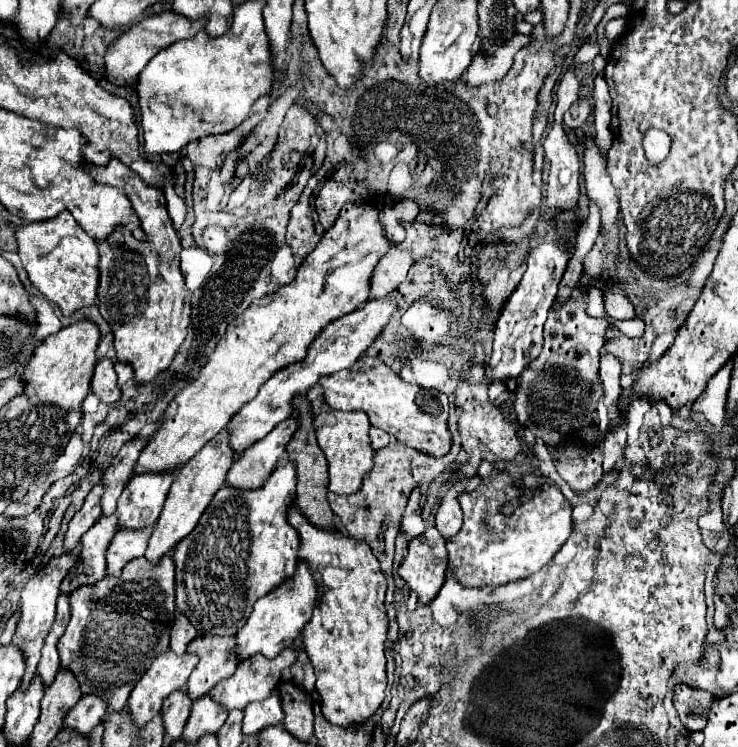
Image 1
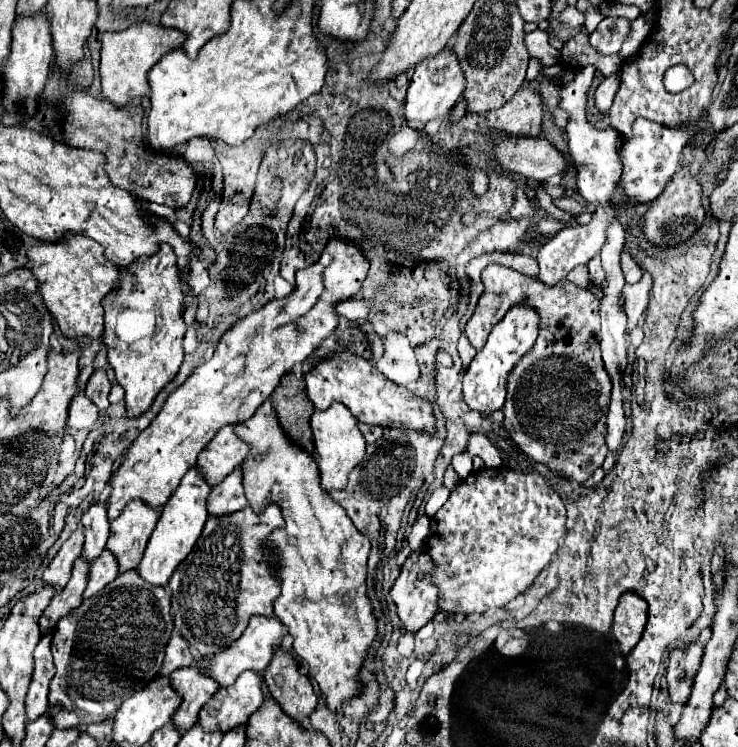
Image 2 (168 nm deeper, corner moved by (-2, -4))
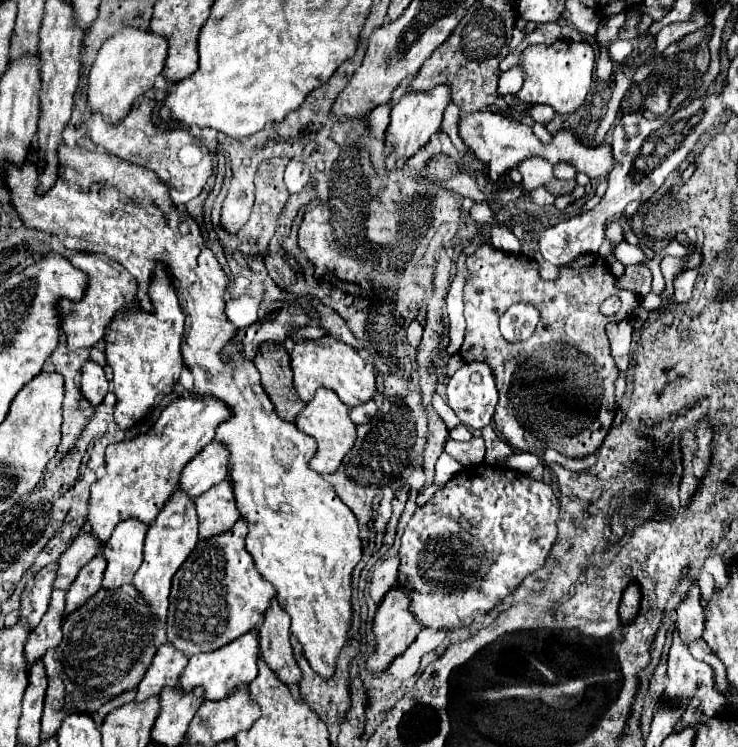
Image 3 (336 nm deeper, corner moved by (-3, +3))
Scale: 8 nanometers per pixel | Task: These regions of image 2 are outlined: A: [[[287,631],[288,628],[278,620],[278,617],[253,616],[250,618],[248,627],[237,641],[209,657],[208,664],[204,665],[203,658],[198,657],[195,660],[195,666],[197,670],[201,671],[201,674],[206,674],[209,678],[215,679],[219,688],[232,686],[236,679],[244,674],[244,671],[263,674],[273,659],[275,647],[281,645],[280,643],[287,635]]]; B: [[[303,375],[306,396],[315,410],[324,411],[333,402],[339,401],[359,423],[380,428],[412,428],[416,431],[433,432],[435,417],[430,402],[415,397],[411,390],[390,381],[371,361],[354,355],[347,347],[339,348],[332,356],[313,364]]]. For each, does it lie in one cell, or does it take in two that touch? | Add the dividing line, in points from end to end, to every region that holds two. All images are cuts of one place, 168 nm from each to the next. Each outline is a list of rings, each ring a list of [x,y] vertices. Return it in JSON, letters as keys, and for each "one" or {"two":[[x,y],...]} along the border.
{"A":"one","B":"one"}

